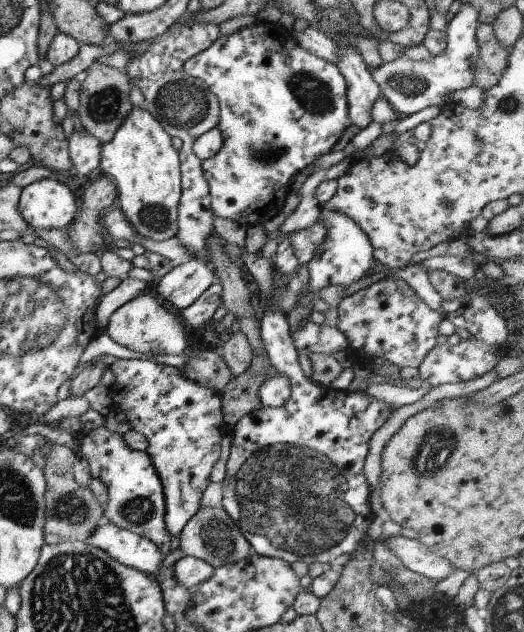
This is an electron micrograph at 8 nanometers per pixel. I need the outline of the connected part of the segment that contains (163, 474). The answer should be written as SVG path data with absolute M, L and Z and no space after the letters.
M116 358L108 368L116 376L110 390L113 409L123 412L132 429L144 435L148 441L146 452L163 490L166 507L163 516L164 528L169 537L175 537L200 508L203 490L210 482L211 467L219 457L219 440L223 425L219 393L187 379L179 368L151 360Z

